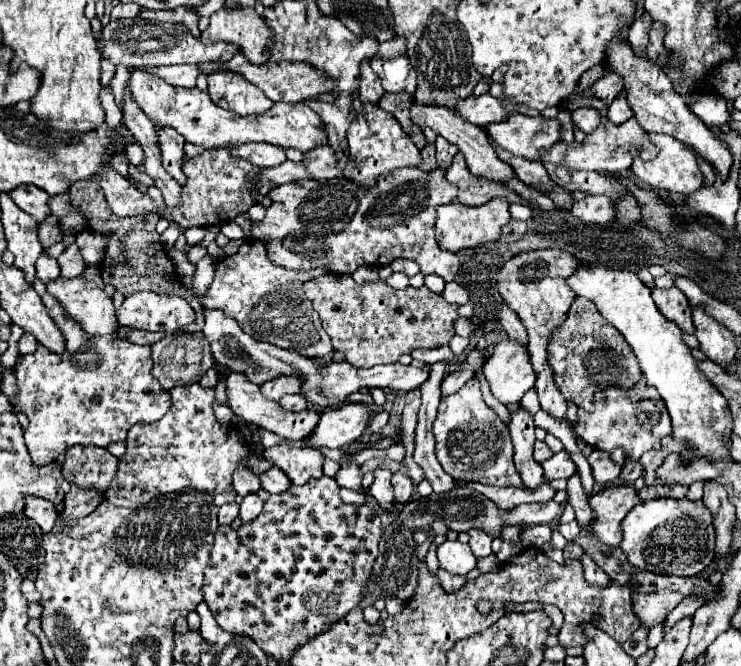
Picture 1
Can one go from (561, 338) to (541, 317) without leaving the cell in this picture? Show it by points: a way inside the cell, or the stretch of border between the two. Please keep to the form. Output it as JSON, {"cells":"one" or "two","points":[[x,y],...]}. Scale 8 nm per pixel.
{"cells":"two","points":[[561,393],[557,388],[553,378],[553,371],[548,363],[547,346],[553,330],[556,330],[565,321],[565,316],[573,305],[576,296]]}

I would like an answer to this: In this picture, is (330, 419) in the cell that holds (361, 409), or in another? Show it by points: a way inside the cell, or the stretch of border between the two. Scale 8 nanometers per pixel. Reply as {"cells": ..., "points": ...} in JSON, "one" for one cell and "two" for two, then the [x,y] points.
{"cells":"one","points":[[346,414]]}

